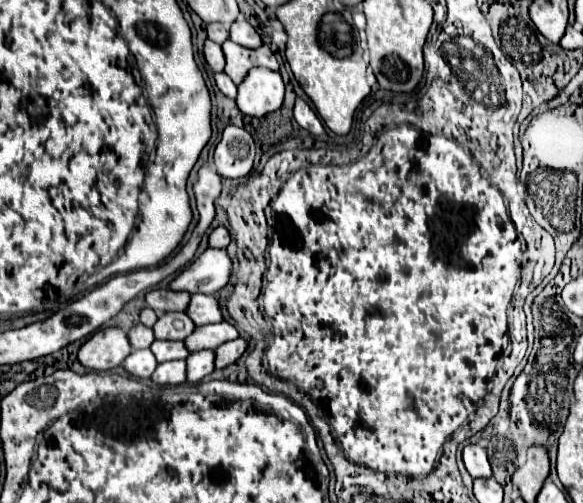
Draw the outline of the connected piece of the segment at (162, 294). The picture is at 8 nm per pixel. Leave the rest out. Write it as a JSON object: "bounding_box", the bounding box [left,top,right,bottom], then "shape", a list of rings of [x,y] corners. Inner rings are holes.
{"bounding_box":[146,288,190,312],"shape":[[[158,288],[146,294],[146,304],[154,312],[184,312],[186,306],[190,304],[190,294],[174,292],[170,288]]]}

